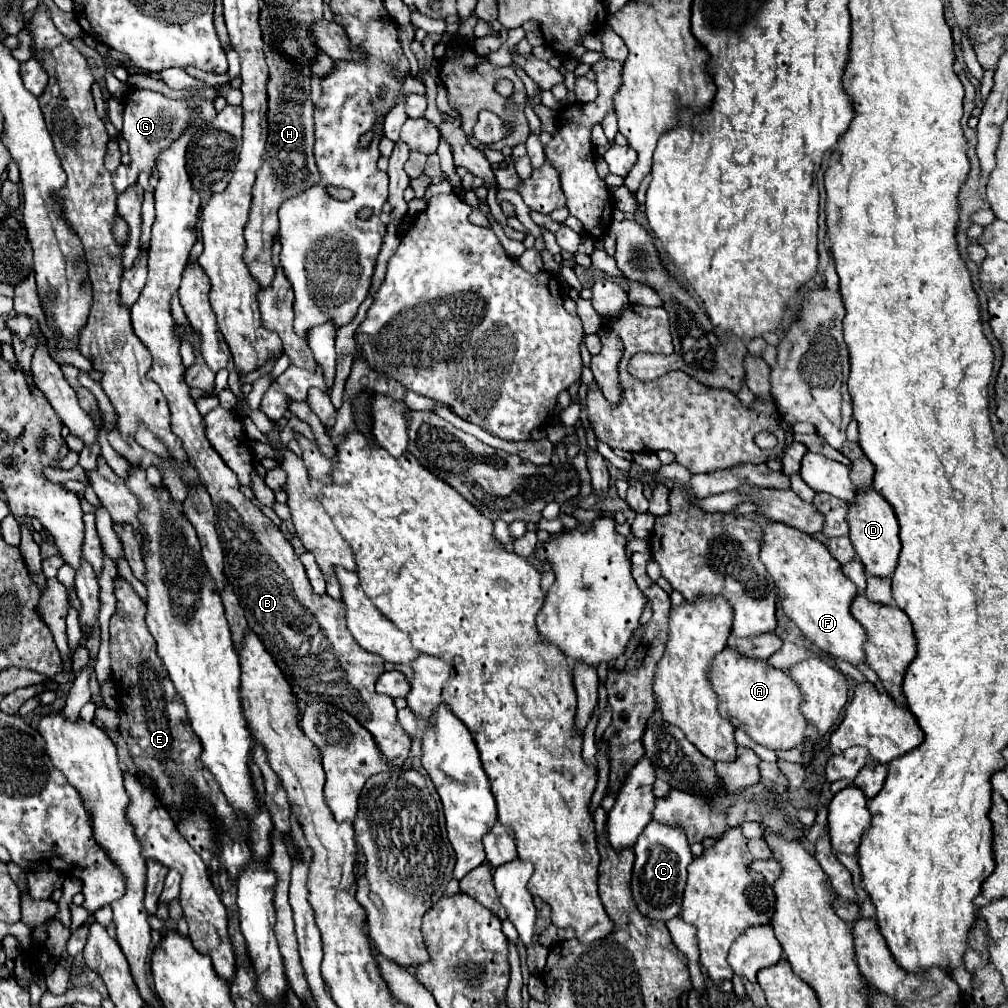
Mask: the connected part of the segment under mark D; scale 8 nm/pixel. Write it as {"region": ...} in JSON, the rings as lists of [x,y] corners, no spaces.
{"region":[[[874,487],[856,489],[854,501],[848,503],[846,521],[850,527],[848,537],[856,549],[856,557],[864,563],[866,571],[878,577],[890,577],[896,569],[902,545],[898,539],[898,519],[888,501],[882,499],[882,495]]]}

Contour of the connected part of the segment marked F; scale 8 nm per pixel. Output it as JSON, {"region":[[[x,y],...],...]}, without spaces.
{"region":[[[766,523],[762,527],[760,559],[774,579],[784,613],[820,651],[846,659],[852,665],[864,661],[864,627],[850,615],[850,605],[858,593],[856,585],[844,577],[840,563],[820,539],[784,523]]]}

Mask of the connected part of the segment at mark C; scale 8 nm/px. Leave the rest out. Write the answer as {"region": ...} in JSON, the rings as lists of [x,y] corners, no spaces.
{"region":[[[650,821],[640,833],[634,845],[634,875],[632,875],[632,895],[642,915],[650,919],[668,921],[680,913],[682,893],[686,885],[686,867],[692,861],[692,851],[686,841],[686,833],[680,825],[668,825],[660,821]]]}

